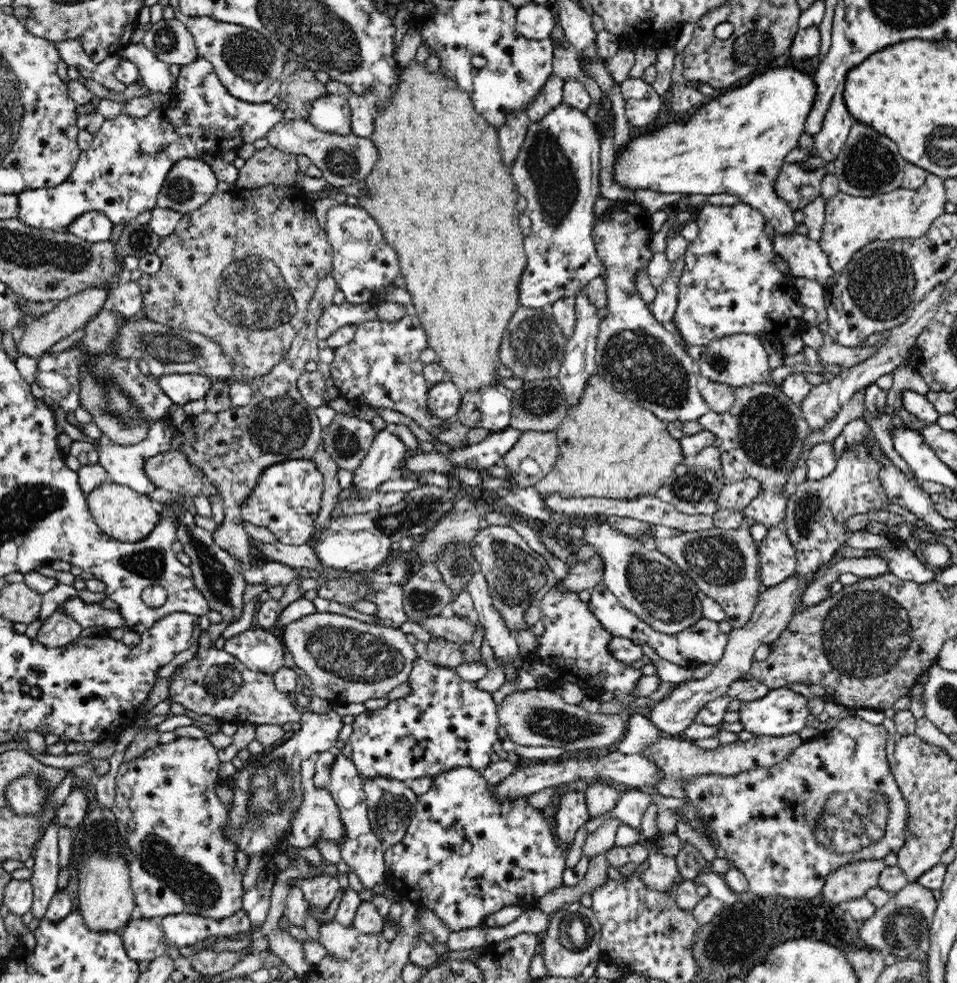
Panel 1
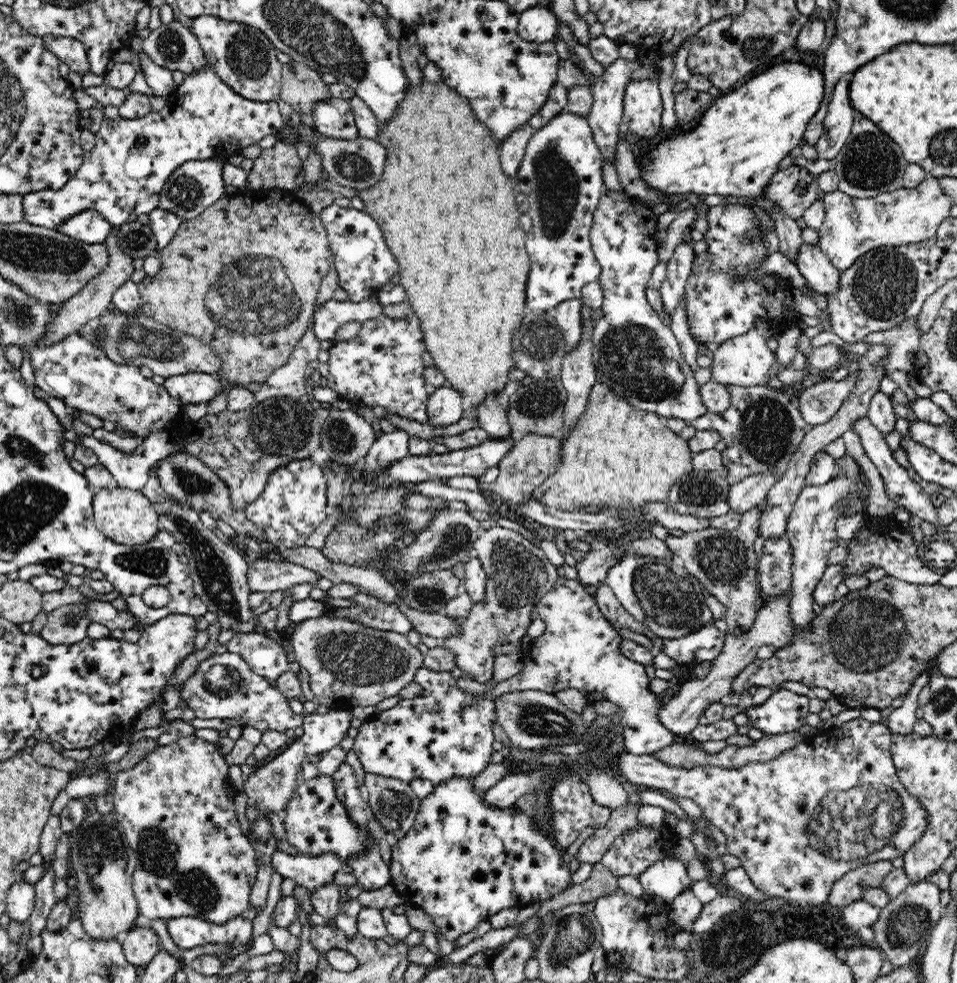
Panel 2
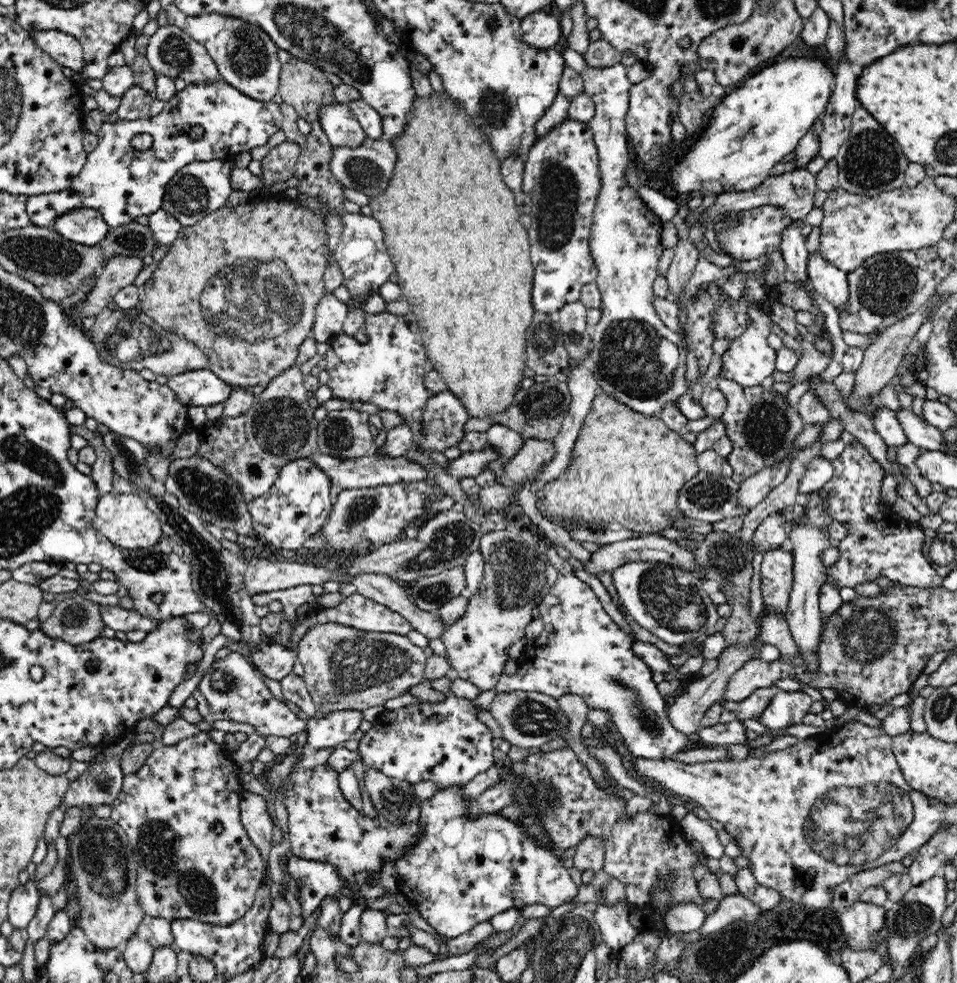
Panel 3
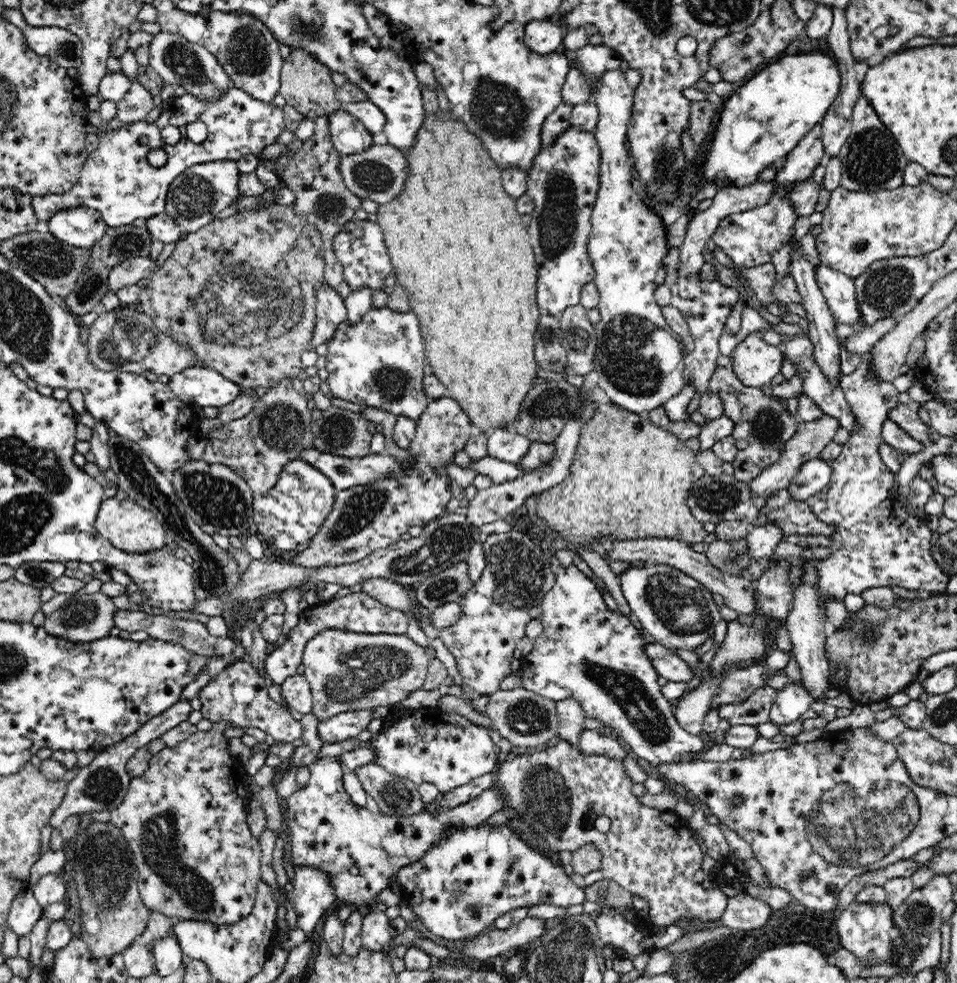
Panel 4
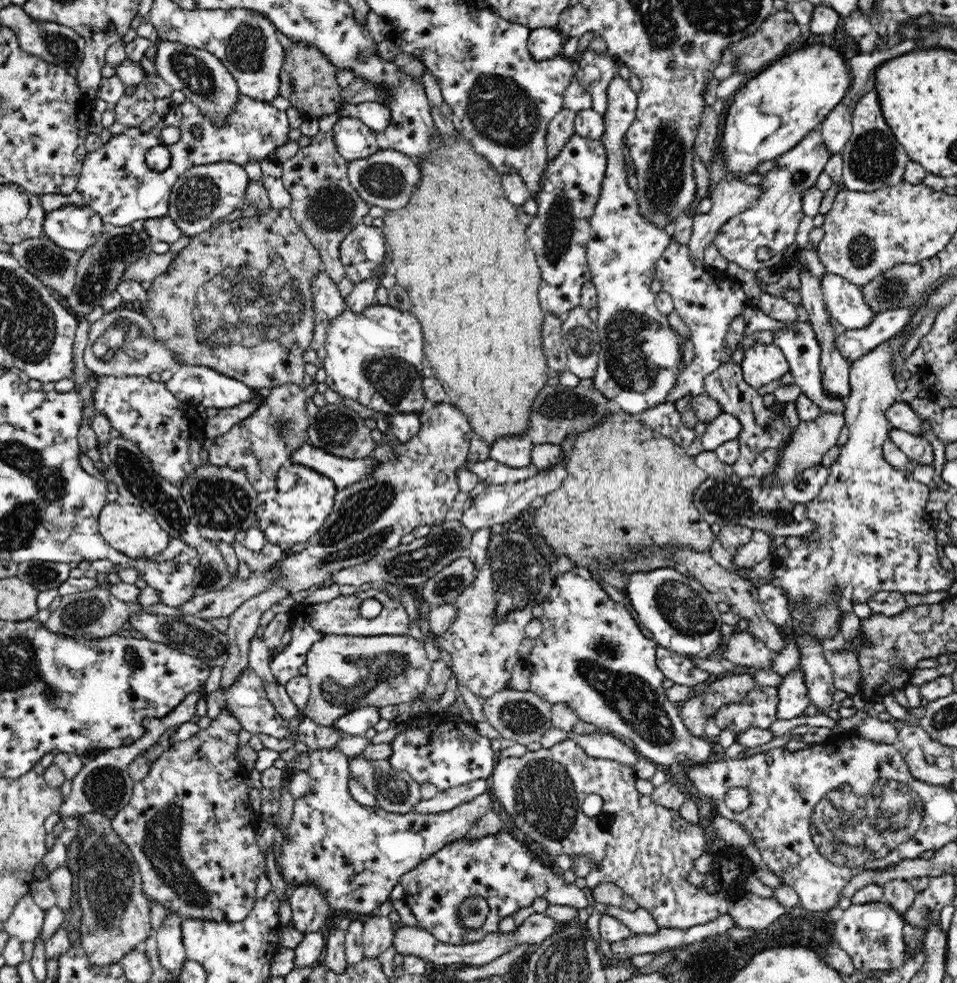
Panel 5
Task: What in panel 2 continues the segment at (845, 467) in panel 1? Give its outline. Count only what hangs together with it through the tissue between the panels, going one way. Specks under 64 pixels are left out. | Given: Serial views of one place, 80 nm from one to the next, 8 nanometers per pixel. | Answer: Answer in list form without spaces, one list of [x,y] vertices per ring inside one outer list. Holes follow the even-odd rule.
[[[846,475],[834,476],[826,484],[818,486],[804,485],[796,502],[788,508],[788,522],[785,530],[785,538],[789,540],[791,550],[793,551],[793,582],[791,583],[790,597],[790,617],[792,618],[794,625],[794,632],[810,630],[810,622],[814,620],[817,610],[812,598],[812,592],[816,588],[816,584],[822,580],[824,572],[828,565],[828,555],[833,548],[838,547],[838,533],[836,533],[836,522],[838,518],[842,517],[842,506],[846,504],[846,498],[848,494],[868,494],[868,487],[862,484],[862,481],[856,481]]]

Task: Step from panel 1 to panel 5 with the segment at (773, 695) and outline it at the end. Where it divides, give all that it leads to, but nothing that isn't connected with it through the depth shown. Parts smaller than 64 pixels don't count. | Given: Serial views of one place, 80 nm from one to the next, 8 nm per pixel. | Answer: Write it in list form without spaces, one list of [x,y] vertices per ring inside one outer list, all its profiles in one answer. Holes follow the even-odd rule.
[[[800,669],[792,670],[784,676],[783,682],[778,687],[777,718],[790,720],[804,715],[804,710],[811,704],[806,687],[806,677]]]

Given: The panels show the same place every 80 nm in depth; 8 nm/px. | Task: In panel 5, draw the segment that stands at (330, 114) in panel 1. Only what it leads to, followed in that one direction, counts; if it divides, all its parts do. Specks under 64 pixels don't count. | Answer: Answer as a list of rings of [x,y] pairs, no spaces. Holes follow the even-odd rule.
[[[339,117],[339,122],[334,126],[334,143],[338,152],[346,159],[346,162],[368,158],[380,149],[377,142],[377,134],[366,127],[360,120],[352,117]]]

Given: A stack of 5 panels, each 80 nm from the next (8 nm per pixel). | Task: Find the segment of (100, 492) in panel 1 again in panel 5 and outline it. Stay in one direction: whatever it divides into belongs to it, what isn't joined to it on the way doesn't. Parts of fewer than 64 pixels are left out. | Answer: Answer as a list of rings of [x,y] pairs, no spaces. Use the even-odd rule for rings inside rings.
[[[114,501],[109,502],[102,508],[99,514],[98,527],[104,541],[111,548],[134,559],[151,559],[161,554],[171,540],[169,534],[160,526],[157,517],[143,508],[131,504],[122,504]]]

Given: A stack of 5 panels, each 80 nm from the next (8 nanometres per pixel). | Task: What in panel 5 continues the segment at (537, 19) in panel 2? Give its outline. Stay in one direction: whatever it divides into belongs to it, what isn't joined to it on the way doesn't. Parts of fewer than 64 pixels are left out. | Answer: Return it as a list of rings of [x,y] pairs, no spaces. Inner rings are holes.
[[[540,27],[530,31],[528,47],[532,58],[536,62],[551,61],[562,54],[563,34],[554,27]]]

